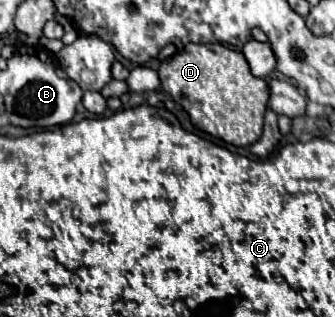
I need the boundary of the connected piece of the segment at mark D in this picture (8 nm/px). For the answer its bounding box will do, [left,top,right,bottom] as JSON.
[159,44,267,146]

